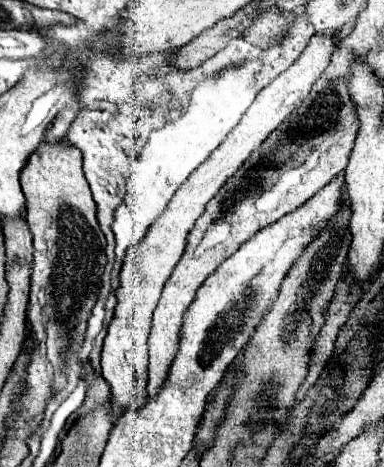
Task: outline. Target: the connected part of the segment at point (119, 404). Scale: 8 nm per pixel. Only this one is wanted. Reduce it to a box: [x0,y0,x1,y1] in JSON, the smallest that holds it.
[102,30,338,422]

